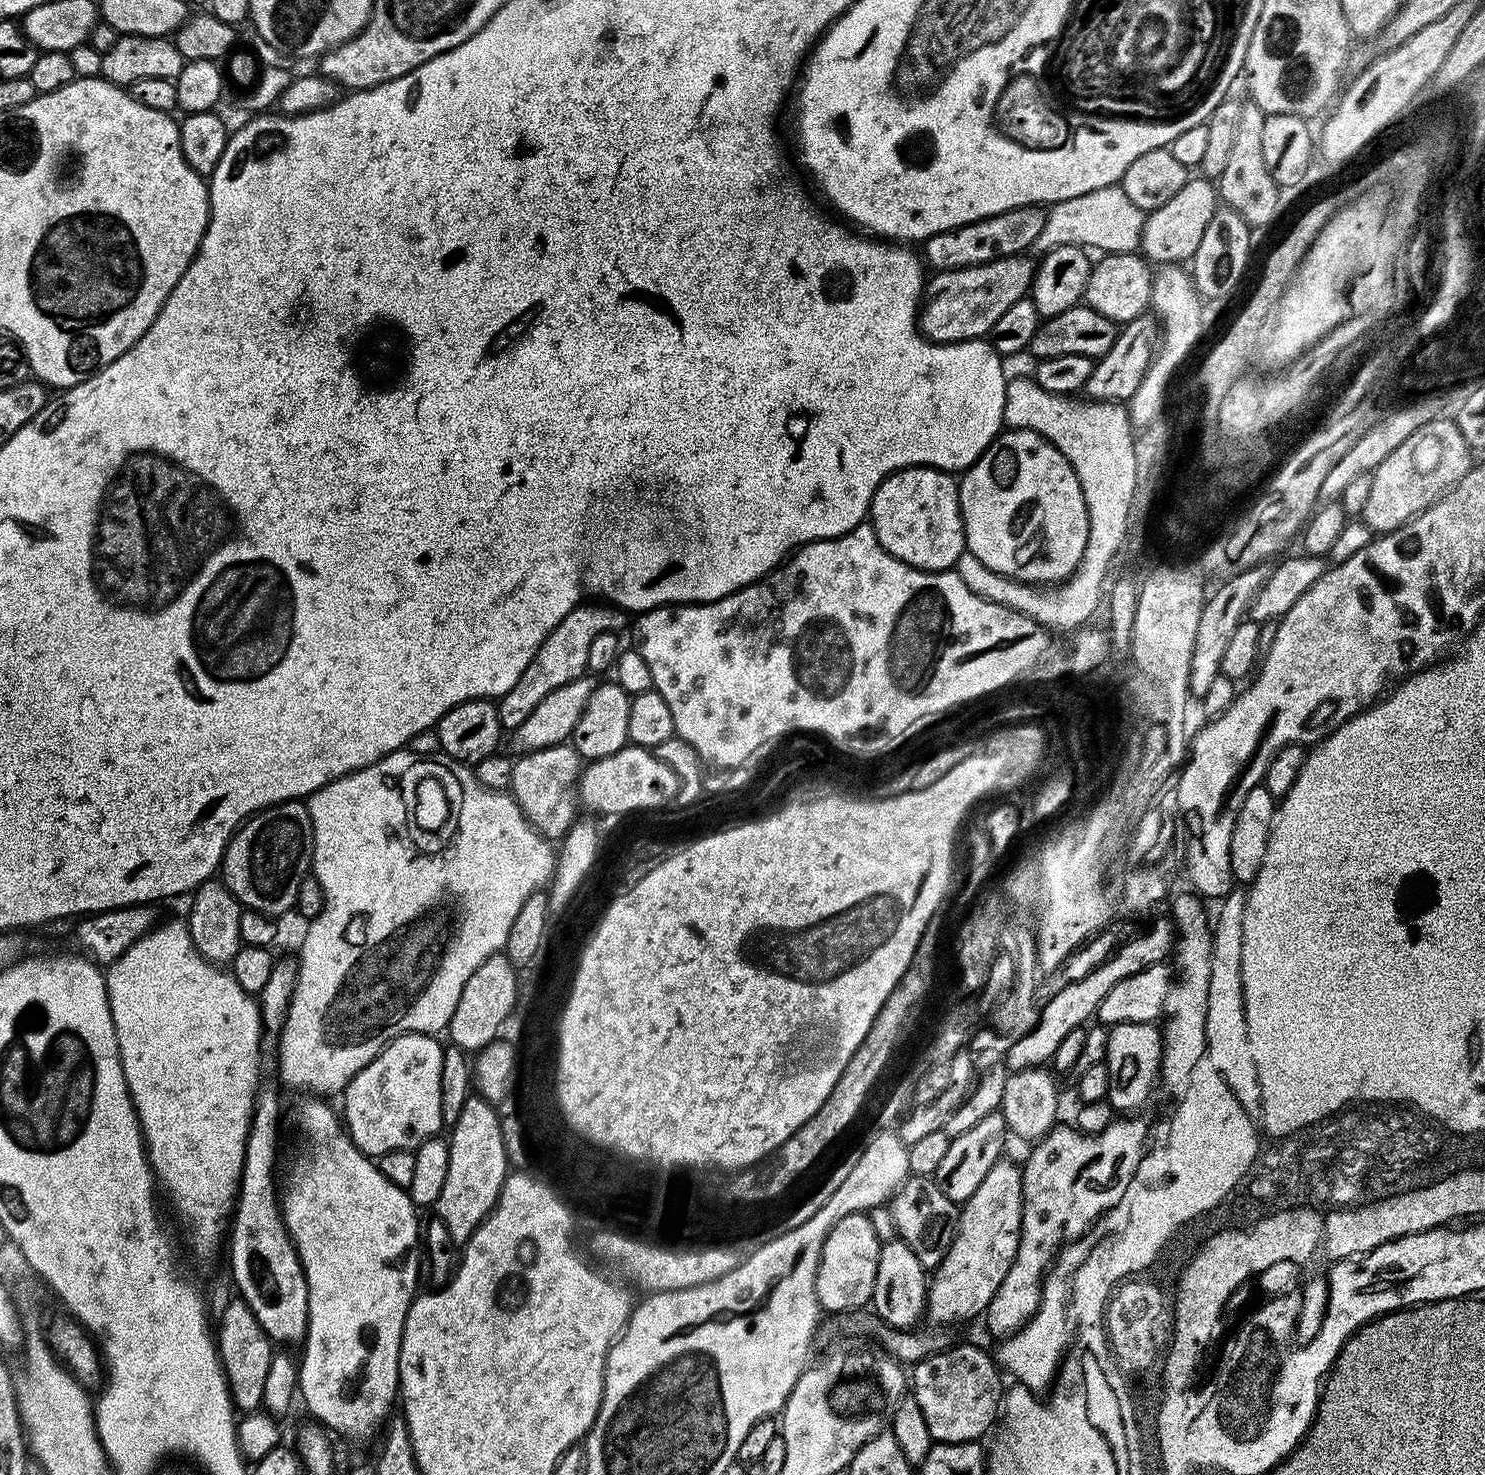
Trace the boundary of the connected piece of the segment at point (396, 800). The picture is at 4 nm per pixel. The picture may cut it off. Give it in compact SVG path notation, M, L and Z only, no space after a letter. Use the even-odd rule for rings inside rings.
M409 750L392 752L357 772L331 780L307 797L306 803L312 819L311 871L318 882L322 882L324 905L322 914L307 925L308 933L298 953L296 986L279 1038L280 1076L286 1083L308 1092L304 1094L340 1094L354 1074L366 1067L396 1036L404 1036L408 1032L440 1034L447 1029L458 1006L458 998L462 998L462 986L470 982L470 974L474 974L486 958L503 953L506 938L510 938L510 926L514 926L514 918L518 918L518 910L526 906L526 898L533 896L552 879L554 848L533 827L508 792L492 792L482 787L469 765L435 755L420 756Z

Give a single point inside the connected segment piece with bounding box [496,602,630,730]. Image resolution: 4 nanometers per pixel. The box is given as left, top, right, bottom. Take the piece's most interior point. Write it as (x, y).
(562, 658)

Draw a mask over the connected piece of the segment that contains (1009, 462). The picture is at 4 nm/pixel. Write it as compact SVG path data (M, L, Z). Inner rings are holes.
M1031 428L1001 431L991 446L959 477L958 487L960 490L960 517L964 519L964 543L967 551L981 560L990 570L1013 580L1019 580L1021 584L1033 586L1056 586L1075 574L1081 558L1084 557L1088 541L1088 507L1084 501L1084 491L1070 466L1070 462L1066 462L1062 453L1045 436L1040 436Z

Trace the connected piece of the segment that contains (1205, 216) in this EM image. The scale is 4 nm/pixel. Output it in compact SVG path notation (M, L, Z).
M1189 178L1182 186L1182 190L1178 190L1178 194L1170 198L1170 202L1145 215L1139 247L1149 261L1157 265L1179 265L1181 262L1191 261L1199 242L1202 241L1206 226L1209 225L1211 216L1218 207L1217 185L1207 178L1199 179Z

